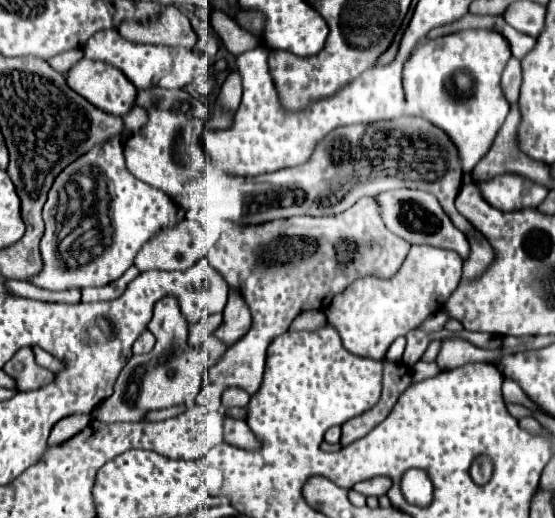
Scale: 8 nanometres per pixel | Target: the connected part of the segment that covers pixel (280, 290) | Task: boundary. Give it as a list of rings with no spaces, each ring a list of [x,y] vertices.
[[[362,198],[352,208],[348,208],[342,214],[336,216],[292,216],[288,220],[274,220],[258,226],[234,226],[226,224],[220,240],[210,250],[208,260],[210,264],[222,274],[222,278],[228,282],[232,290],[238,290],[242,298],[246,300],[250,314],[252,314],[252,326],[250,330],[232,344],[222,358],[208,370],[210,378],[204,380],[202,392],[198,396],[198,404],[204,406],[220,406],[220,396],[226,388],[244,388],[250,394],[254,394],[260,388],[260,374],[264,372],[266,362],[266,348],[278,338],[280,334],[288,332],[290,322],[306,312],[306,310],[326,310],[332,302],[332,298],[340,292],[344,292],[354,280],[376,276],[376,278],[392,278],[400,266],[404,264],[410,250],[410,242],[390,232],[382,220],[382,208],[376,202],[376,198]]]

